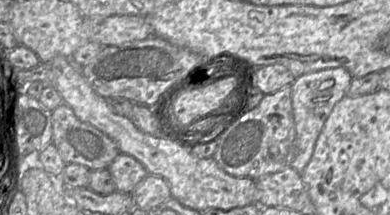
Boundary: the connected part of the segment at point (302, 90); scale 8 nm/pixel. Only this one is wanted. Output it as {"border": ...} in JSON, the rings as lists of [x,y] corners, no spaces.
{"border":[[[327,68],[303,74],[292,83],[292,108],[296,127],[294,157],[290,164],[301,173],[310,161],[317,138],[335,104],[346,96],[353,75],[345,68]]]}

